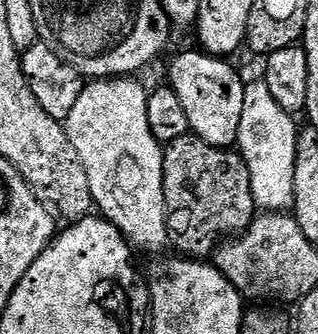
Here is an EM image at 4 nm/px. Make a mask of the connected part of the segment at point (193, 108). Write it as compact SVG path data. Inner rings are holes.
M194 50L179 55L170 64L168 85L172 86L183 104L192 133L212 146L232 147L236 143L239 120L243 116L246 83L241 82L236 68L228 66L224 57Z

